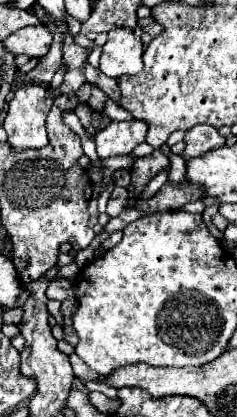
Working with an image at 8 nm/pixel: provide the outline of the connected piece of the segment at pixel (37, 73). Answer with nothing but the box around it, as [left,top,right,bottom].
[18,23,64,85]

